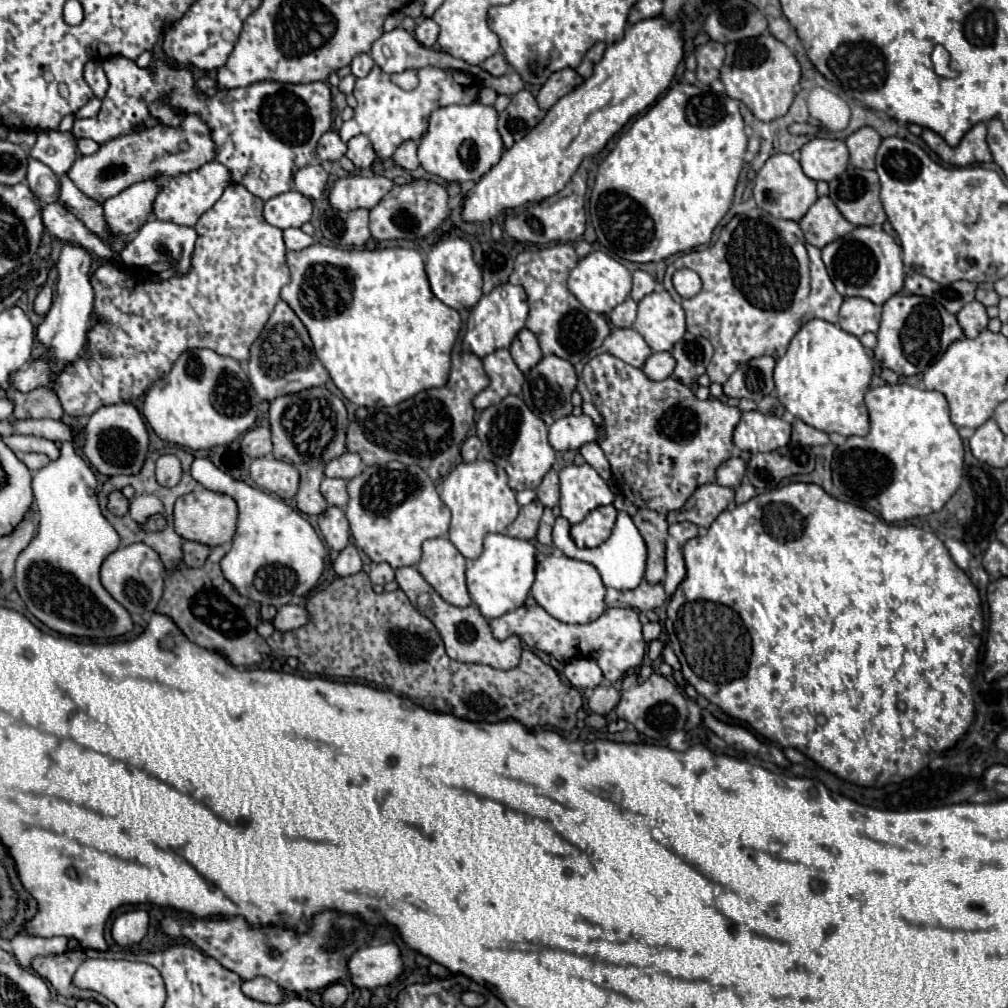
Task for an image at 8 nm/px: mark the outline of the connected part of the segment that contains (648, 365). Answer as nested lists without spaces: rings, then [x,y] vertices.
[[[652,353],[644,363],[644,373],[652,381],[664,381],[672,375],[676,367],[676,359],[670,353]]]

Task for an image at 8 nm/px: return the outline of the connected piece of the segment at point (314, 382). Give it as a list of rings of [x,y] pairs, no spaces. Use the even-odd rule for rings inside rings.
[[[280,301],[274,307],[274,313],[270,315],[266,327],[262,329],[260,337],[254,341],[250,349],[248,375],[252,387],[256,389],[262,401],[272,401],[276,399],[276,395],[292,395],[308,387],[320,387],[326,385],[326,381],[330,379],[328,371],[318,361],[312,349],[312,341],[308,337],[306,327],[284,301]]]

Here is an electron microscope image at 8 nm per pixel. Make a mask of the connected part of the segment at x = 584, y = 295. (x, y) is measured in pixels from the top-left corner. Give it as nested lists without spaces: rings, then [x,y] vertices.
[[[592,251],[590,255],[586,255],[582,261],[578,261],[578,265],[570,271],[568,277],[568,289],[572,291],[572,295],[590,311],[600,313],[600,315],[608,315],[618,303],[622,303],[632,289],[632,275],[630,271],[614,261],[612,257],[608,257],[602,251]]]

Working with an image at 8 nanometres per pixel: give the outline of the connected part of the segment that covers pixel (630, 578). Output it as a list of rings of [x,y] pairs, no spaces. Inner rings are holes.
[[[618,511],[618,519],[614,523],[614,529],[612,529],[612,535],[598,547],[594,549],[578,549],[574,545],[574,541],[570,539],[570,523],[564,519],[564,517],[558,517],[556,523],[554,523],[554,531],[552,531],[552,537],[554,537],[554,545],[566,555],[566,557],[572,557],[572,559],[580,559],[580,561],[586,561],[590,565],[594,565],[604,581],[606,587],[612,587],[612,589],[618,589],[618,591],[626,591],[626,589],[636,589],[644,577],[644,567],[646,567],[646,545],[644,545],[644,539],[640,535],[640,531],[636,529],[636,525],[632,523],[630,515],[626,511]]]

